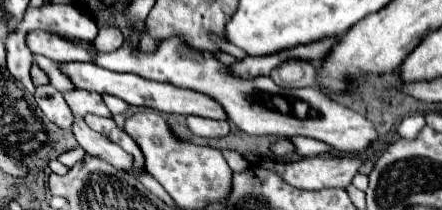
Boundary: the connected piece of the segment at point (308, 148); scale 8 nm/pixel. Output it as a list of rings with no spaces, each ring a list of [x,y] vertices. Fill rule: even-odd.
[[[291,137],[291,143],[295,146],[297,155],[301,157],[325,155],[325,153],[331,153],[333,151],[326,143],[309,137]]]

